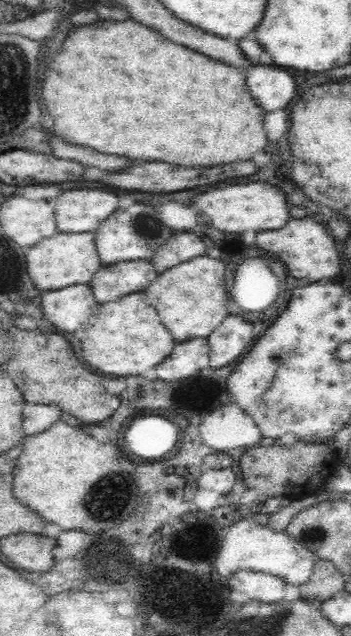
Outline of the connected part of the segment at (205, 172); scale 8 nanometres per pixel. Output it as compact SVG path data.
M236 160L232 164L222 164L222 166L194 166L194 168L192 166L190 168L172 166L172 164L166 164L166 162L144 162L144 164L136 164L132 168L126 168L126 170L106 172L103 175L104 178L100 178L100 182L112 184L112 186L118 186L118 188L124 188L124 190L178 192L178 190L196 188L196 186L202 186L202 184L214 184L214 182L234 178L234 176L250 176L254 172L258 172L258 168L256 168L254 161L251 160L250 162L248 160Z

